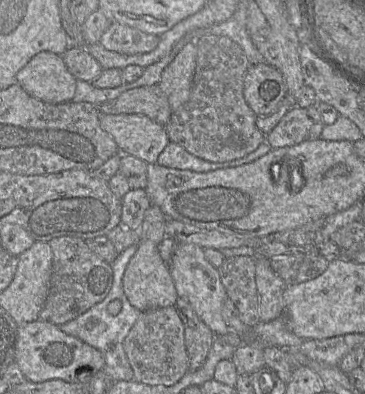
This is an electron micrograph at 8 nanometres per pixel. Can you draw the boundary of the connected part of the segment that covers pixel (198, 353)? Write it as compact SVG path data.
M178 296L175 308L184 324L185 346L189 358L189 371L196 371L205 362L215 334L197 316L190 303Z

